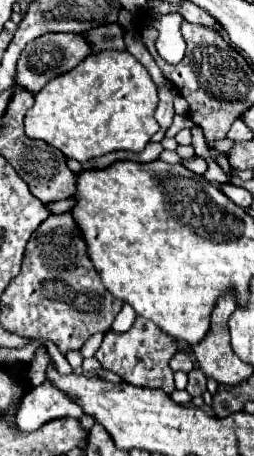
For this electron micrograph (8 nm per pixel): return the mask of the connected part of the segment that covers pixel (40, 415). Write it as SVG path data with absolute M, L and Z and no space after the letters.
M50 381L26 391L26 397L22 397L20 403L22 405L18 407L16 421L22 431L34 431L46 421L58 417L82 417L82 407L78 407L72 397L66 397L66 393L62 393Z

